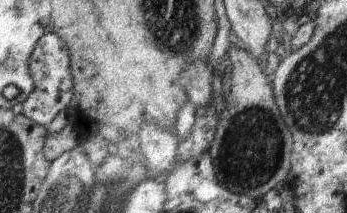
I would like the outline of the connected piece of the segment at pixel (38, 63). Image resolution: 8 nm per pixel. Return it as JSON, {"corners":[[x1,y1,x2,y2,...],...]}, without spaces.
{"corners":[[48,30,38,42,37,49,34,50,33,61,30,62,30,71,36,83,34,93,23,103,23,114,36,121,43,127,48,127,56,115,70,108,74,99,74,77,72,75,72,63,70,51,66,49,66,44,62,37]]}

